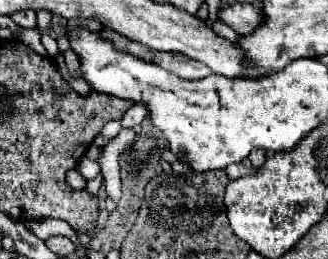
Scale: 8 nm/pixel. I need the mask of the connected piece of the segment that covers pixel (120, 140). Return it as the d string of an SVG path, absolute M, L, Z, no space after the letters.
M123 128L107 146L101 148L99 158L95 160L101 166L101 176L103 176L103 186L107 194L113 198L113 202L119 202L121 198L121 166L119 166L119 154L121 150L135 140L135 130L133 128Z

